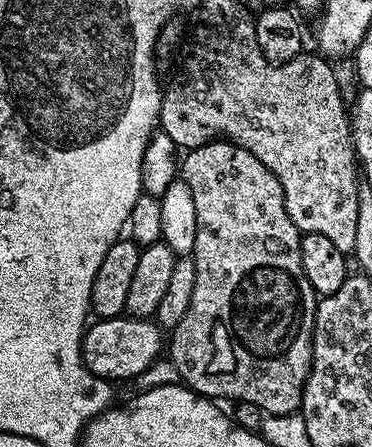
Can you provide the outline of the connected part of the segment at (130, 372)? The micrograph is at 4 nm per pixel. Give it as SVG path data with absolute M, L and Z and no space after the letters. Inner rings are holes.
M98 319L87 326L82 337L82 360L93 375L101 379L132 381L148 365L157 362L164 351L164 331L157 322L148 319Z

